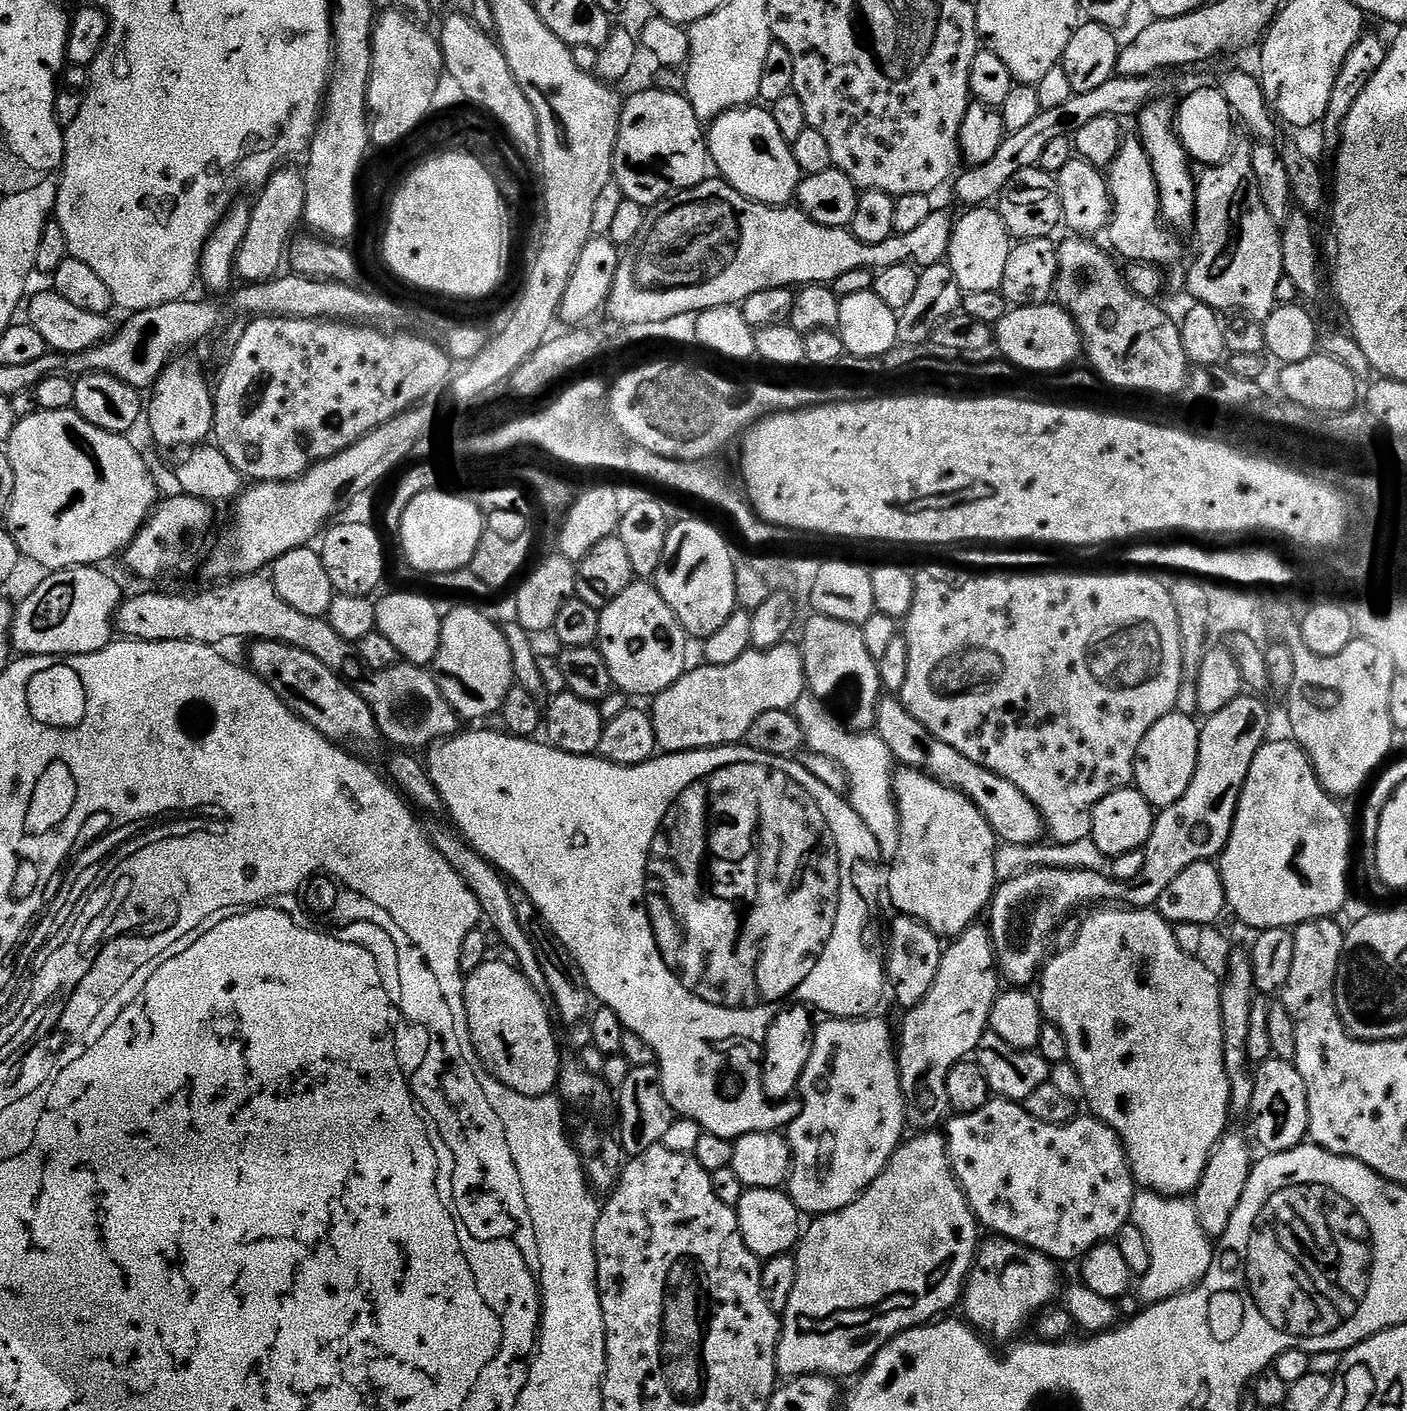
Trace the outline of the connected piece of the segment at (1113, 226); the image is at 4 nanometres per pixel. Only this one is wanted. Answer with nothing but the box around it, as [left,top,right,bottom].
[1106,138,1184,270]

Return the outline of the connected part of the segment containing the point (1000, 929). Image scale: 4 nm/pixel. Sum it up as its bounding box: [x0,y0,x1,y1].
[986,694,1269,986]

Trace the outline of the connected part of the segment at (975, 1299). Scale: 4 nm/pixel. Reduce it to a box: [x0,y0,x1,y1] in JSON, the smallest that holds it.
[962,1238,1061,1336]

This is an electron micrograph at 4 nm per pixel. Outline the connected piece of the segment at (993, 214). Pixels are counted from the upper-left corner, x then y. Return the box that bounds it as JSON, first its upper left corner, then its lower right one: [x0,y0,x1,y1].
[946,206,1014,292]

